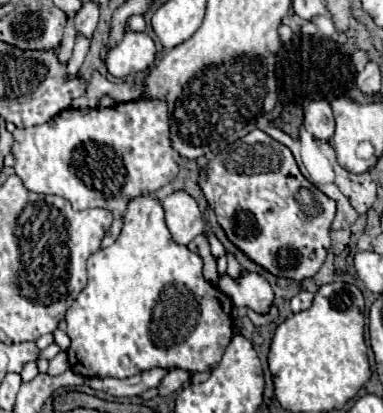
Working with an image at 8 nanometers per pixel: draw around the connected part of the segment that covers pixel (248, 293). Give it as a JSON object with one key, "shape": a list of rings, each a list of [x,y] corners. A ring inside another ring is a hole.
{"shape":[[[241,271],[237,279],[227,273],[219,277],[219,289],[233,299],[237,307],[249,307],[257,313],[265,313],[273,303],[273,289],[265,277],[253,271]]]}

